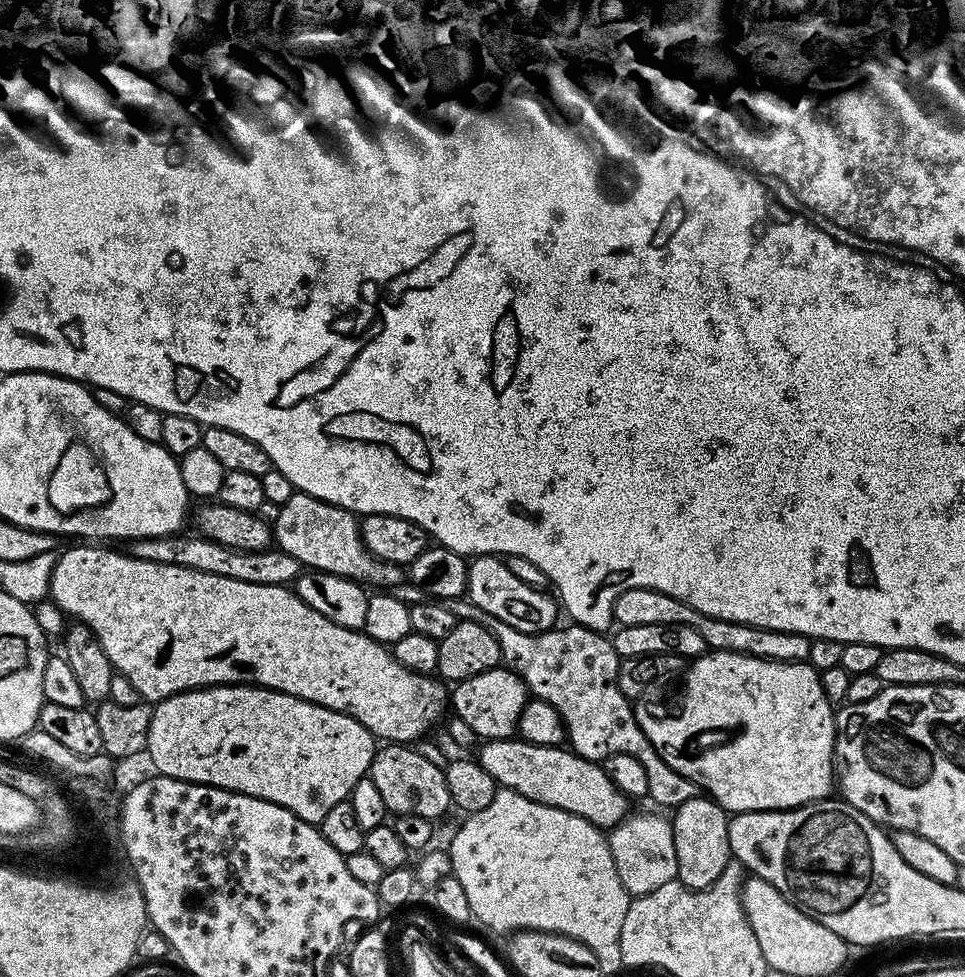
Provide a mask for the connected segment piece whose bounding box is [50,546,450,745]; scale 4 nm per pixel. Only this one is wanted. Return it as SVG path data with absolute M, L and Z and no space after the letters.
M80 546L84 548L68 548L59 553L52 575L50 599L64 611L65 617L84 624L92 631L97 642L105 651L106 658L112 663L115 671L128 679L128 684L137 692L139 699L144 702L159 702L170 698L179 692L189 692L195 688L212 688L216 684L254 684L261 688L273 688L275 692L285 692L291 696L302 698L306 702L314 702L323 708L353 716L366 730L370 730L377 741L394 744L411 745L412 740L424 736L440 720L444 708L449 707L450 696L445 685L432 676L423 676L417 672L406 670L394 659L391 651L385 645L374 642L374 638L367 636L363 630L338 626L338 622L330 622L330 618L322 618L318 610L310 610L302 598L298 598L295 591L284 586L254 586L250 582L238 582L234 578L222 578L218 574L206 574L198 570L190 570L173 564L159 564L146 562L134 558L131 554L124 556L120 552L111 552L108 546Z

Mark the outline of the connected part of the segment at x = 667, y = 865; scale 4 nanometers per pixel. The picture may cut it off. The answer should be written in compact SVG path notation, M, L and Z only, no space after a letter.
M633 813L615 828L609 831L608 845L610 846L611 857L614 860L614 866L617 867L618 878L621 879L623 886L626 887L631 897L644 896L651 890L656 890L666 882L677 879L676 851L674 850L673 828L671 821L665 817L662 818L659 813L654 814L636 814Z

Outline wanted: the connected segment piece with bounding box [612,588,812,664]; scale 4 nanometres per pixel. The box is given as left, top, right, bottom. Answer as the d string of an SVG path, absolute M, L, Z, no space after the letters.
M649 588L622 590L622 594L618 594L614 602L612 618L621 628L626 626L670 626L672 628L676 624L690 626L696 633L702 634L702 642L709 649L717 652L750 654L767 660L780 660L783 664L798 664L807 661L812 645L812 640L802 634L759 628L749 624L739 624L733 620L707 616L694 610L689 604L684 604L678 598L670 598L670 594L662 594L658 590Z

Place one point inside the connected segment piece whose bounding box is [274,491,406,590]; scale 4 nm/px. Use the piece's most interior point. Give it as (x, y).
(325, 538)

